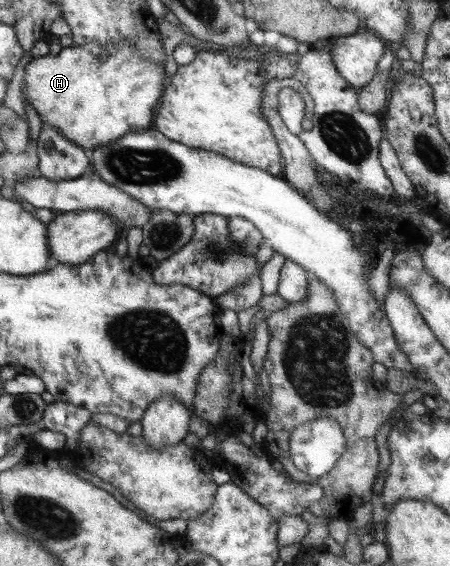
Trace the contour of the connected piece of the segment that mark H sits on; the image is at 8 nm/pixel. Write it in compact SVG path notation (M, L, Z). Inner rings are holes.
M119 41L117 45L109 45L107 50L103 50L103 47L96 43L90 43L81 47L73 47L71 45L69 48L62 48L57 56L49 54L39 58L33 57L31 62L25 66L25 76L23 78L25 86L22 87L22 95L25 101L27 101L39 115L42 126L58 128L58 131L62 132L62 135L66 136L67 140L79 145L79 148L86 149L87 152L90 152L95 147L121 139L122 136L131 132L153 128L154 112L157 110L157 106L165 92L165 86L169 81L169 77L165 71L165 64L166 60L157 60L157 63L155 63L153 60L143 58L142 50L139 50L139 46L133 46L131 41Z

